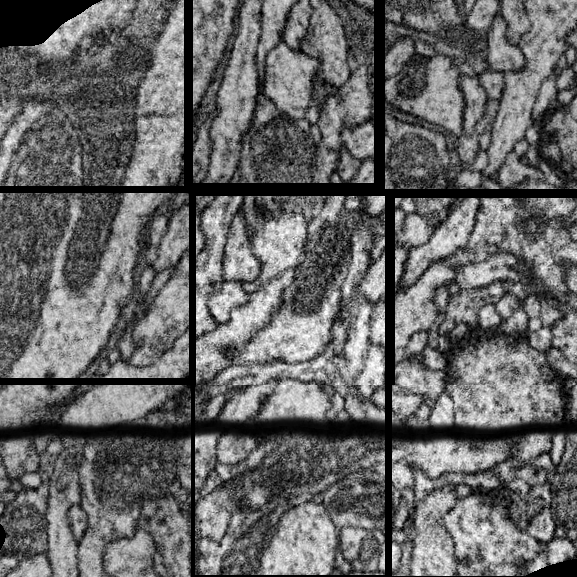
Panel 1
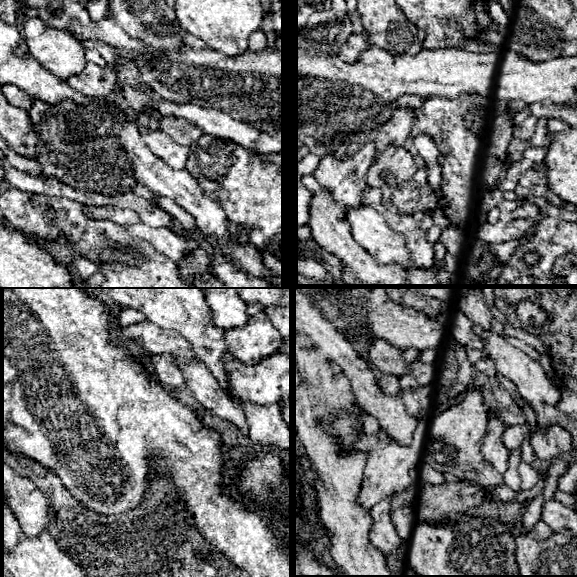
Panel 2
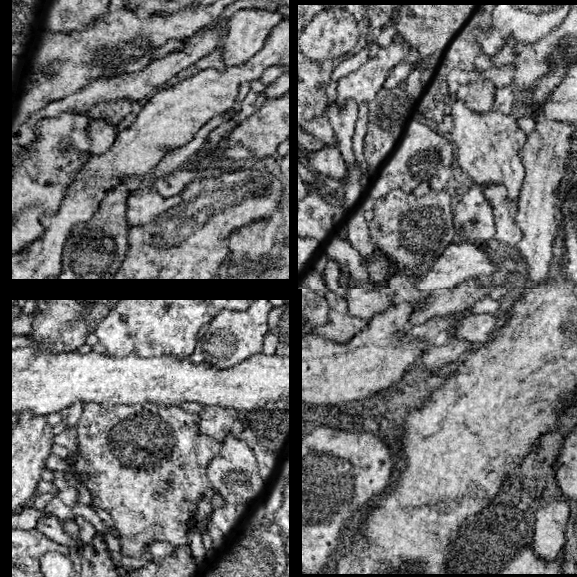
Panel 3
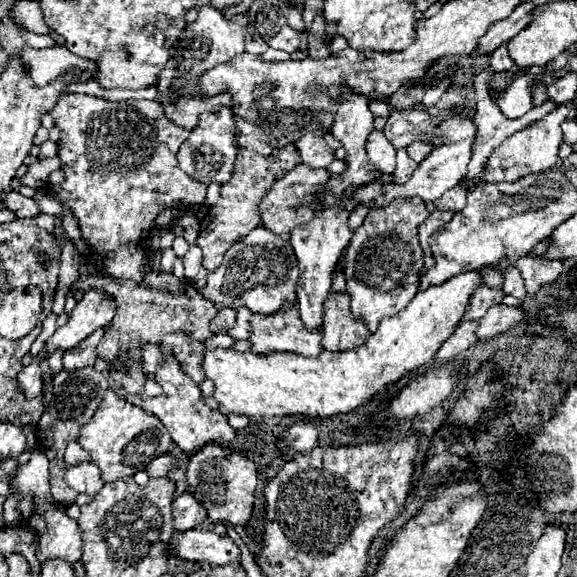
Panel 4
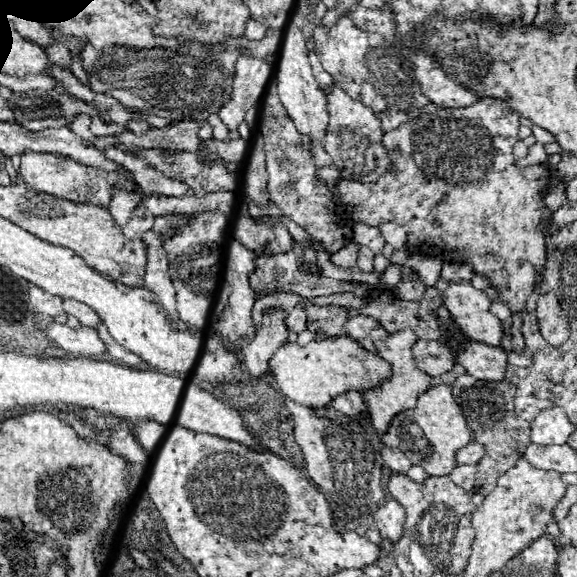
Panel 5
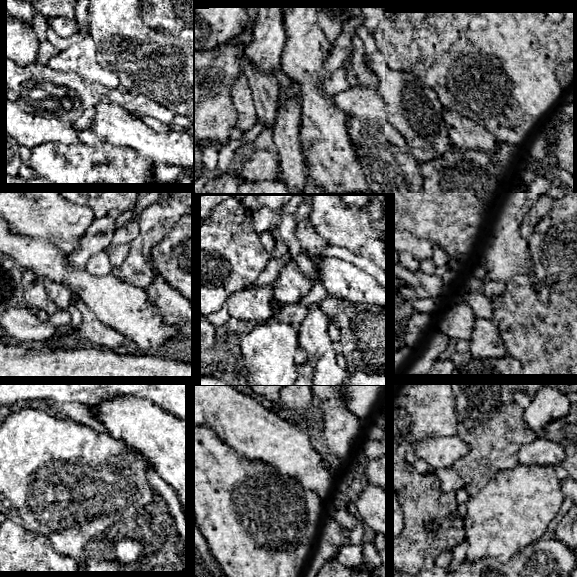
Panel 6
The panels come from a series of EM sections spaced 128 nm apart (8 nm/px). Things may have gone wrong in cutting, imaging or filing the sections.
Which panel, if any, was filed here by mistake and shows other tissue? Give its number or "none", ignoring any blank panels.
none

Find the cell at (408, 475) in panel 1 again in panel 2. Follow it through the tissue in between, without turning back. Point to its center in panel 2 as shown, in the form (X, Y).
(356, 45)

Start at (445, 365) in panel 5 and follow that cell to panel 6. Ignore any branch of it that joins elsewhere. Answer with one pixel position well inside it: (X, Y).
(454, 324)

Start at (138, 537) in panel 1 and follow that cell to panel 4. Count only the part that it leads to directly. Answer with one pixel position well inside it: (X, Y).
(553, 29)

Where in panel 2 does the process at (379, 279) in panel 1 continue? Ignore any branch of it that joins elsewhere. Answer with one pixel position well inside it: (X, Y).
(326, 217)

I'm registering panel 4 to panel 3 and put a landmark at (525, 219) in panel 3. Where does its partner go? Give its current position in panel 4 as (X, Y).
(239, 508)

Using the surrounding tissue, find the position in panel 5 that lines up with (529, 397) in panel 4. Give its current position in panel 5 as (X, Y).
(67, 420)

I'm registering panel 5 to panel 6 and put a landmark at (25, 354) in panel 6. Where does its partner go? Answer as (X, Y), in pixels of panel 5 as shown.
(36, 363)

